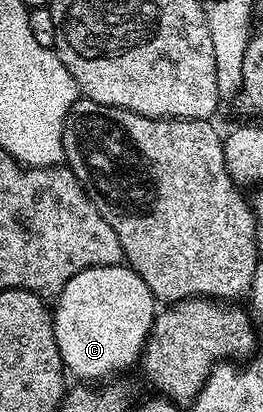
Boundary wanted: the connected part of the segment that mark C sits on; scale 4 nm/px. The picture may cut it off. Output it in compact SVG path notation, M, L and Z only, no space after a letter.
M106 265L82 269L82 273L66 281L55 303L52 328L60 360L69 376L77 375L80 381L100 381L111 371L124 371L141 362L158 304L146 281L131 267Z

